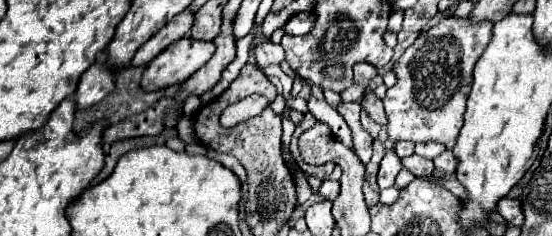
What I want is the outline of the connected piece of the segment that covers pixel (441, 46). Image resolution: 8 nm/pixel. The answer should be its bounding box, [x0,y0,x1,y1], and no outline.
[383,17,491,149]

